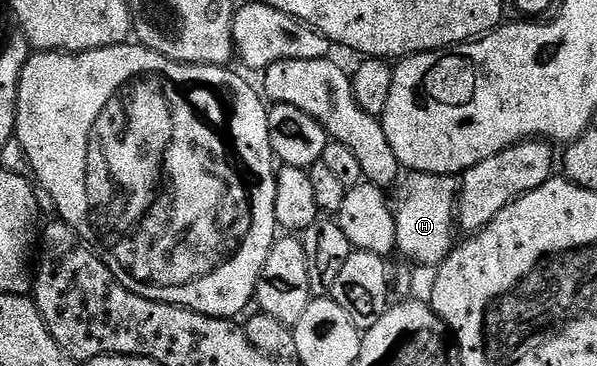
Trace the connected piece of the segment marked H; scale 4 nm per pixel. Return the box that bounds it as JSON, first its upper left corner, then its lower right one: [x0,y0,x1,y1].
[395,174,459,269]

